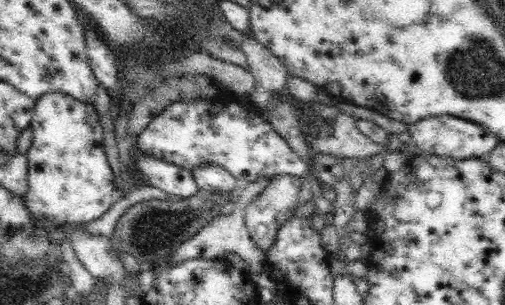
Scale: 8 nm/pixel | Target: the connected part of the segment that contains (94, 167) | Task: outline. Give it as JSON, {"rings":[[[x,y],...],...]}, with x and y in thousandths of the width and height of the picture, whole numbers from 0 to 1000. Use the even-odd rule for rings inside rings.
{"rings":[[[103,302],[69,334],[63,387],[65,462],[55,502],[55,620],[42,643],[50,679],[75,738],[97,728],[113,748],[164,738],[198,715],[232,652],[226,574],[206,495],[206,423],[184,344],[170,344],[123,302]]]}

